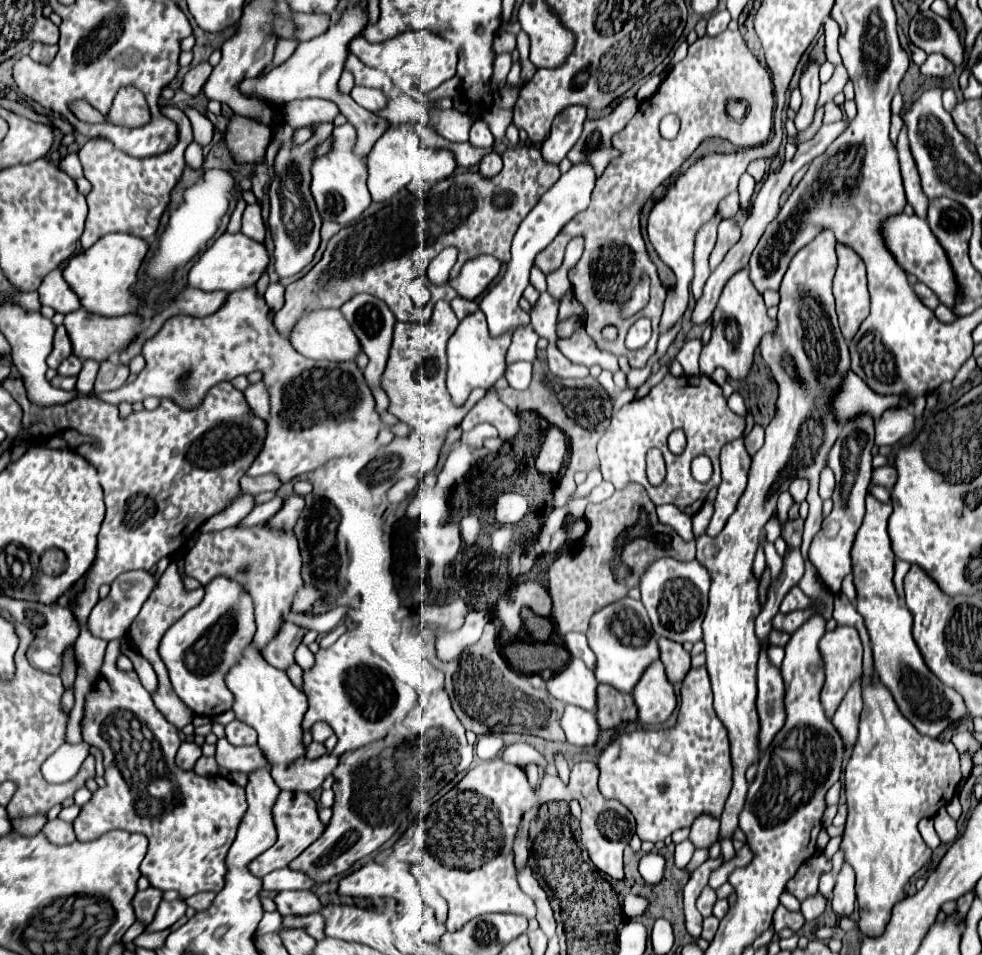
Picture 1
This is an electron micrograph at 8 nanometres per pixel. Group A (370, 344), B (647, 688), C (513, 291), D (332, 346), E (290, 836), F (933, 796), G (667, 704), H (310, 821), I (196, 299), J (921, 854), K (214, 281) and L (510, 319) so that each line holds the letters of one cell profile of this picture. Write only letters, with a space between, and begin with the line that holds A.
A
B G
C L
D
E H
F J
I
K

